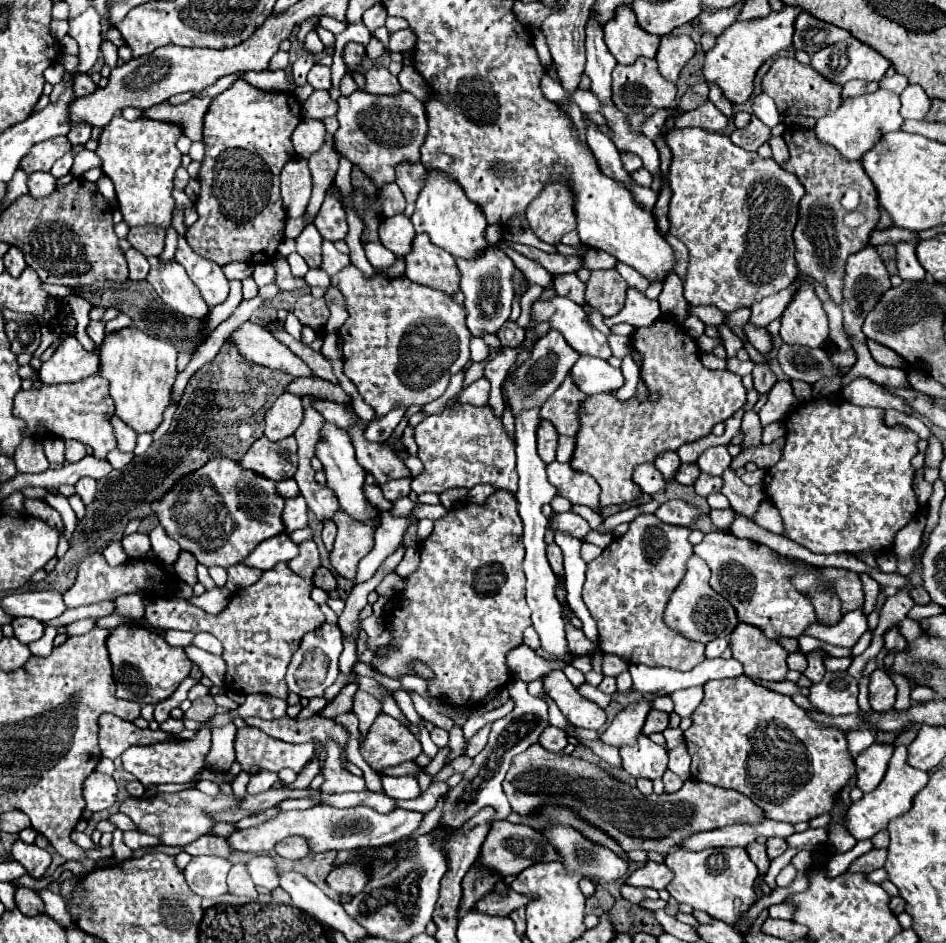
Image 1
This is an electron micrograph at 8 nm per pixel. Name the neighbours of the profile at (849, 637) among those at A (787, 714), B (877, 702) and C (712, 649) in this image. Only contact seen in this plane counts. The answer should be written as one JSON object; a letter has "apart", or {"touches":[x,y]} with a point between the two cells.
{"A":"apart","B":"apart","C":"apart"}

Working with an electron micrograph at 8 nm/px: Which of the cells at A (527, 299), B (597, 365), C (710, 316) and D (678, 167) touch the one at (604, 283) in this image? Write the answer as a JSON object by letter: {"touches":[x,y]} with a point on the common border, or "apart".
{"A":"apart","B":"apart","C":"apart","D":"apart"}

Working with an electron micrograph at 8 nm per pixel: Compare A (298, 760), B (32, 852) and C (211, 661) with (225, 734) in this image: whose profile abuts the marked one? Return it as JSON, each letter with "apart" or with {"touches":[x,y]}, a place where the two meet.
{"A":{"touches":[233,745]},"B":"apart","C":"apart"}

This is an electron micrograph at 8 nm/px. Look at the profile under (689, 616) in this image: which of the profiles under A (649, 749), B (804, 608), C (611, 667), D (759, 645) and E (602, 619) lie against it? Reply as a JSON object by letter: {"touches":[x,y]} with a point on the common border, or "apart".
{"A":"apart","B":{"touches":[716,590]},"C":"apart","D":{"touches":[733,630]},"E":{"touches":[666,607]}}

